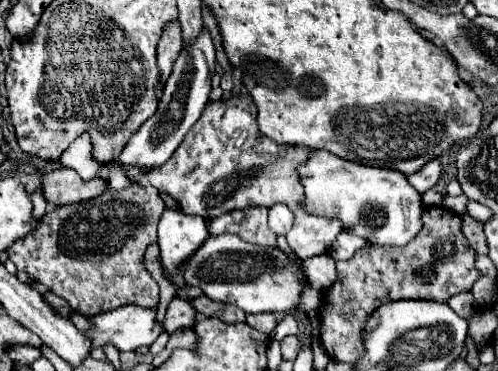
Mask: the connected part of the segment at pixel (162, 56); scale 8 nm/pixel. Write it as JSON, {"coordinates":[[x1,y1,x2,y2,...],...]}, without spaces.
{"coordinates":[[178,21,170,23,166,27,166,33,162,35,162,41,158,45,158,69,160,69,160,81,162,85,166,85,174,63,182,51,182,31,178,29]]}

